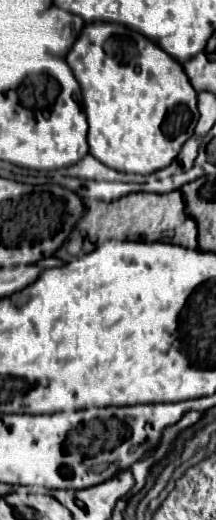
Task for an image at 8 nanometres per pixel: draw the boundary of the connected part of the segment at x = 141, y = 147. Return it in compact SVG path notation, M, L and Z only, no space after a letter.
M88 23L66 55L82 87L90 155L122 173L154 173L172 163L198 121L196 91L182 65L148 37L118 23Z

